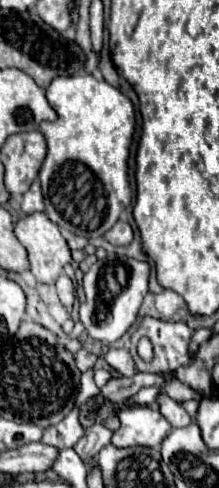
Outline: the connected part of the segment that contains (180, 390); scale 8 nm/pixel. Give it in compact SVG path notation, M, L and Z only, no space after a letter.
M163 373L165 377L165 393L175 399L175 401L185 401L185 399L201 399L201 395L197 391L191 391L187 385L179 383L179 379L173 373Z

